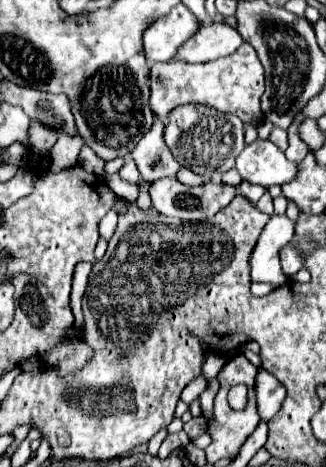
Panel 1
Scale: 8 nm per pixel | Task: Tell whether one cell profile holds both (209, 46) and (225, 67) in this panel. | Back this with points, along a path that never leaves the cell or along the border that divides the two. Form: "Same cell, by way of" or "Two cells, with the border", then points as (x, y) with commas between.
Two cells, with the border (173, 59), (185, 60), (185, 63), (209, 62), (210, 60), (217, 60), (232, 55), (245, 41)

